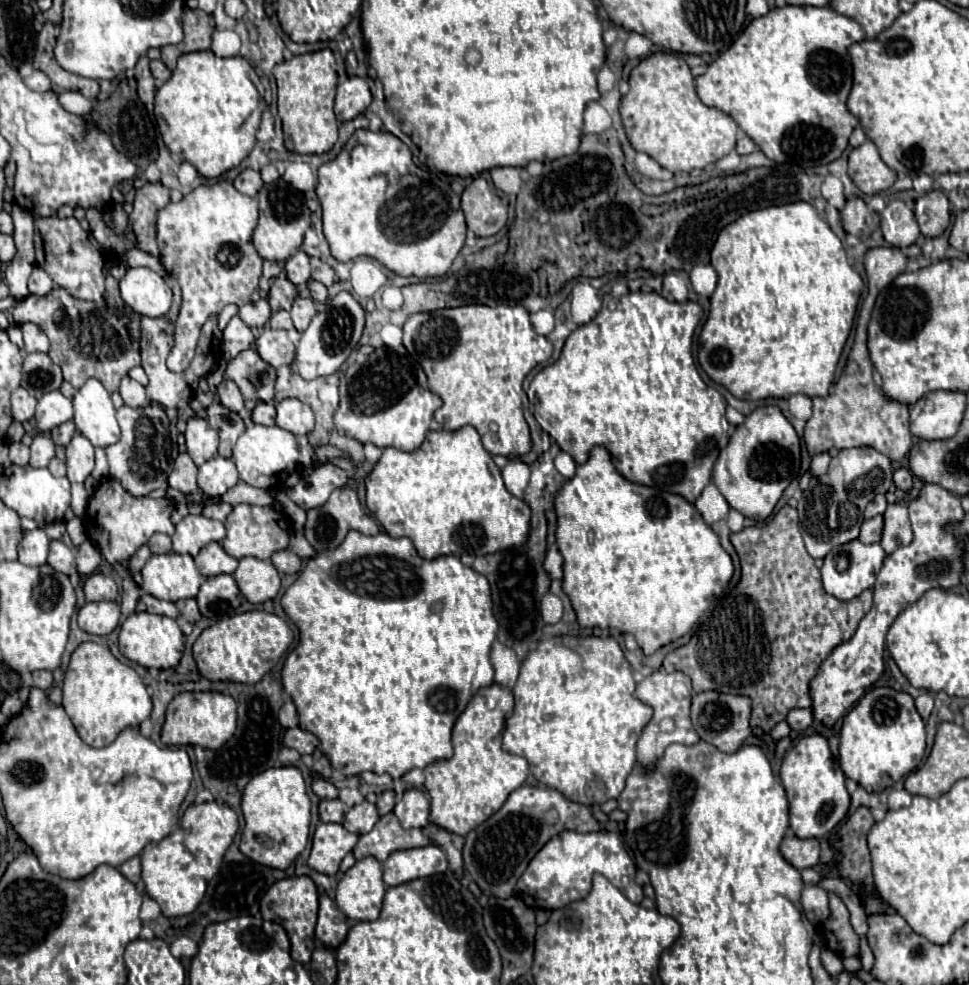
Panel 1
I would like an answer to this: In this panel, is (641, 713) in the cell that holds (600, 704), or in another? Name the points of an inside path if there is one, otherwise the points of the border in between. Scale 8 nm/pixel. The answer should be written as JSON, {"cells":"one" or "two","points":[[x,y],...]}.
{"cells":"one","points":[[619,710]]}

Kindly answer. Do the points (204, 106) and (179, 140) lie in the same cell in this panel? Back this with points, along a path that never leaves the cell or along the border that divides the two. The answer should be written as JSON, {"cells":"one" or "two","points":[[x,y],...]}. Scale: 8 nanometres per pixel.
{"cells":"one","points":[[181,140]]}

